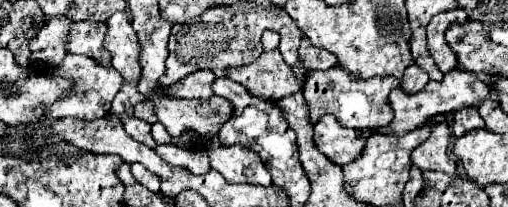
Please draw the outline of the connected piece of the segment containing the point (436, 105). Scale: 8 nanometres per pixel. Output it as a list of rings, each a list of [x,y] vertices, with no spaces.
[[[451,70],[445,74],[443,82],[429,82],[425,90],[421,90],[419,94],[403,94],[403,90],[395,88],[389,94],[391,100],[391,108],[395,112],[393,122],[387,128],[377,128],[377,130],[361,130],[359,136],[361,138],[369,138],[371,132],[379,132],[379,134],[393,134],[393,136],[403,136],[415,128],[419,128],[423,122],[427,122],[429,118],[433,118],[435,114],[449,114],[449,112],[457,112],[463,106],[479,106],[485,98],[487,98],[489,86],[485,82],[481,82],[477,78],[477,74],[467,74],[465,70]]]

